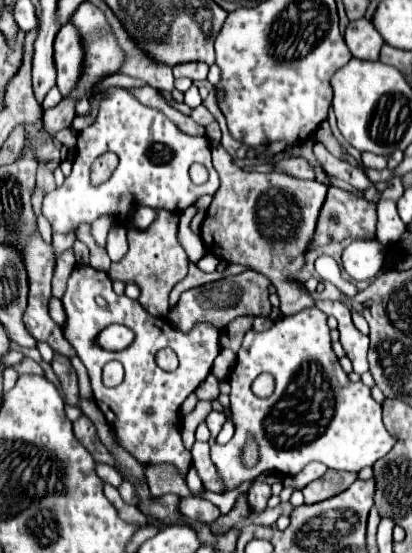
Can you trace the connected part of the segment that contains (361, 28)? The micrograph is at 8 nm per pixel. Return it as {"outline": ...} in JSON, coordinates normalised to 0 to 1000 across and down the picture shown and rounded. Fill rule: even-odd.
{"outline":[[[888,33],[850,40],[835,58],[835,72],[850,98],[869,108],[917,108],[922,87],[932,80],[917,54]]]}

